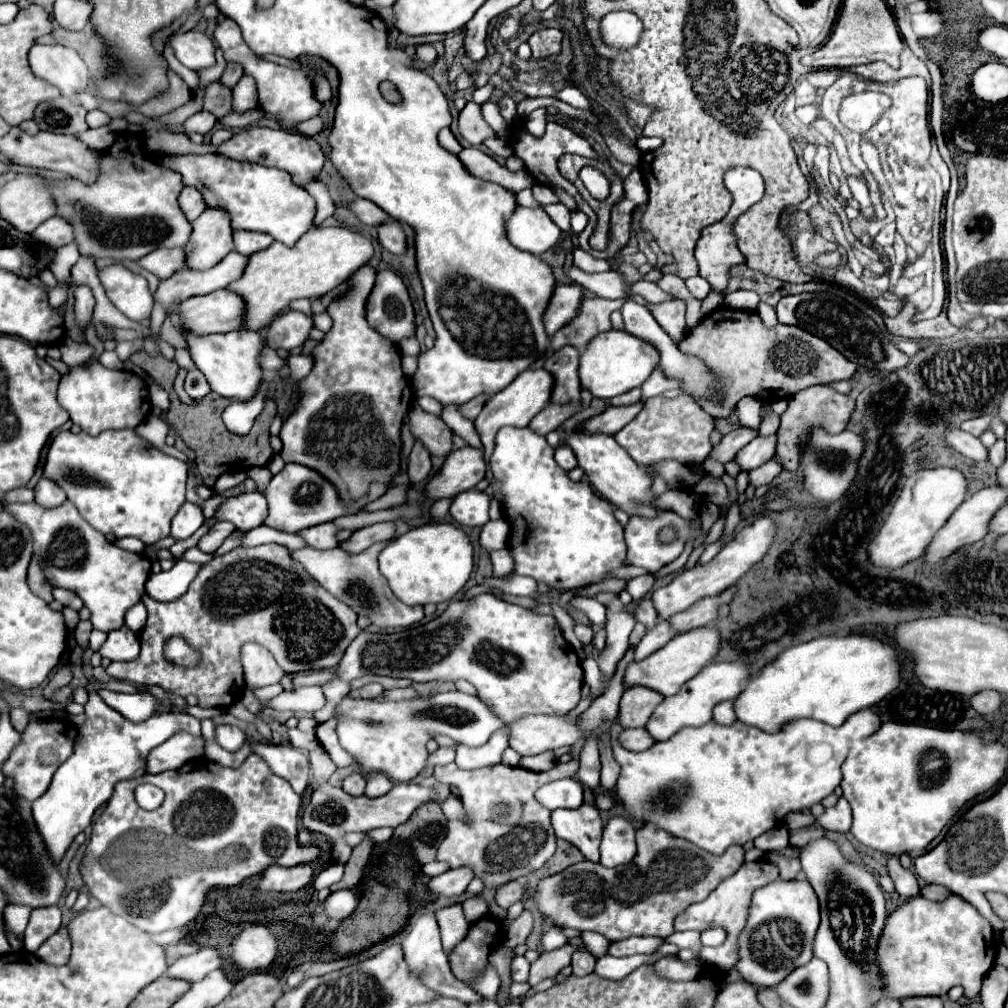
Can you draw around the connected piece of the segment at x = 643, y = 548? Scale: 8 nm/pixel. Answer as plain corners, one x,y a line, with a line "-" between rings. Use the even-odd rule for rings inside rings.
662,511
656,519
646,519
646,517
630,517
626,529
624,529
624,539
626,539
626,547
628,547
628,561
630,565
636,565
636,567
644,567
648,571
658,571
662,569
664,565
668,565
670,561
674,561
682,549
684,549
684,543
692,537
696,539
700,535
700,525
696,527
696,531
690,529
690,525
678,517
674,511
-
664,527
672,527
676,531
676,537
668,543
662,543
660,541
660,531

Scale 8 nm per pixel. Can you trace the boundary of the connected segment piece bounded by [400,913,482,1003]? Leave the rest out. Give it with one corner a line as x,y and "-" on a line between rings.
424,913
416,923
414,927
410,929
410,933
404,937
404,941
400,943
402,945
402,951
404,951
404,959
410,967
412,973
416,973
420,977
420,981
436,991
438,995
444,995
444,997
456,997
464,1003
470,1003
470,1001
478,1001
482,999
478,993
474,993
466,983
462,983
460,979
456,979
452,975
452,971
448,969
448,957
444,955
442,951
442,945
440,945
440,931
438,931
438,923
436,923
436,917
434,913

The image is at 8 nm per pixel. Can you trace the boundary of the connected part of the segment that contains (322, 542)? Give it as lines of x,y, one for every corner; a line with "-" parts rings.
322,523
322,525
316,525
316,527
302,529
300,535
302,535
314,549
332,549
332,547
338,545
336,531
338,531
338,527
334,527
332,523

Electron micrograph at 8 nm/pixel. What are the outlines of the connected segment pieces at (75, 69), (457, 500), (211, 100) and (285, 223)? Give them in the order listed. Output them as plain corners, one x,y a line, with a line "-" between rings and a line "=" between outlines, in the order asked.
34,45
28,53
32,71
56,85
62,95
74,97
86,89
88,69
80,55
64,45
=
466,491
454,497
450,515
454,521
466,527
482,527
488,523
490,495
486,491
=
214,81
204,87
204,109
210,111
216,119
222,119
234,111
232,107
232,89
224,83
=
178,155
168,157
166,165
172,167
182,175
182,183
196,187
204,195
206,207
220,207
232,215
232,229
234,231
260,231
272,235
276,241
284,245
294,245
310,227
316,213
314,199
300,189
296,183
292,183
292,177
286,171
280,171
276,167
264,167
258,163
236,163
224,155

